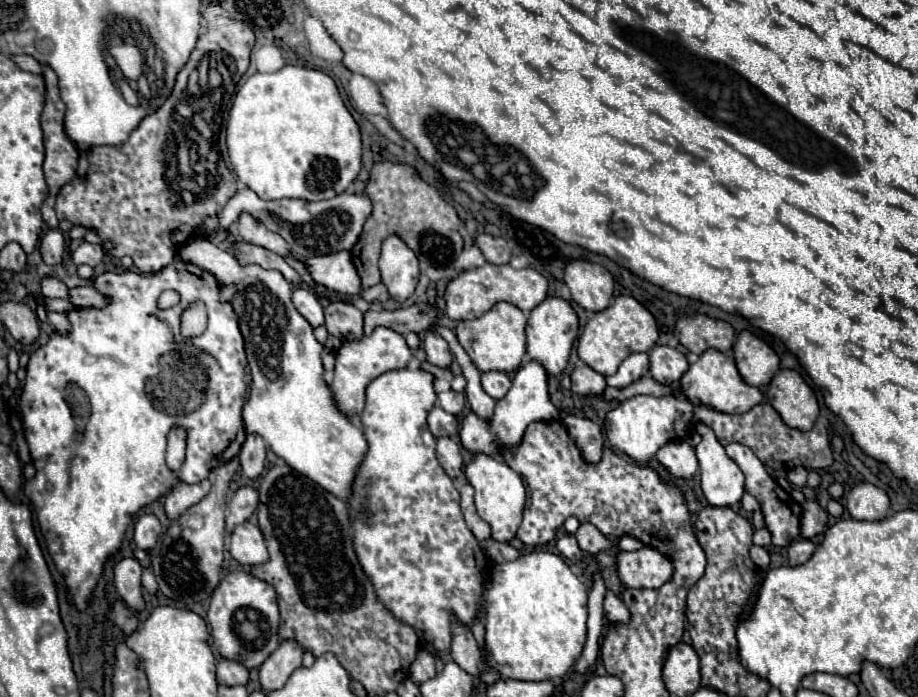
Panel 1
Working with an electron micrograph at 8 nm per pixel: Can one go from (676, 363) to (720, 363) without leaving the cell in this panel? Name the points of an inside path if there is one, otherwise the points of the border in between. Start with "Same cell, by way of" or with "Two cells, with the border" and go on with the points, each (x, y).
Two cells, with the border (680, 381), (681, 377), (687, 372), (687, 369), (689, 369), (690, 365)

